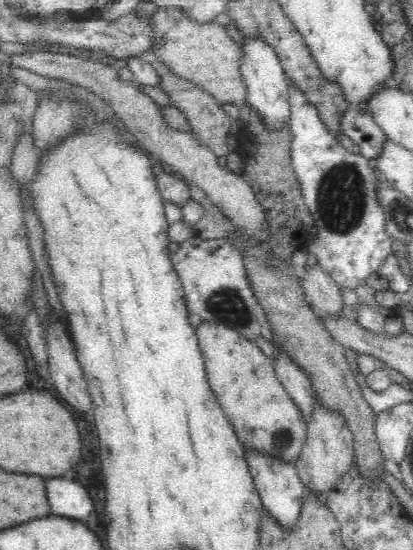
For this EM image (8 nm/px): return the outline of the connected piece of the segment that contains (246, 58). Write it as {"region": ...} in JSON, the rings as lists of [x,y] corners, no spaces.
{"region":[[[246,36],[244,45],[241,47],[239,66],[247,91],[244,102],[249,105],[250,109],[254,108],[254,111],[258,112],[268,128],[275,130],[285,127],[286,124],[289,125],[291,114],[288,93],[289,82],[274,49],[266,44],[266,40],[262,38]]]}

